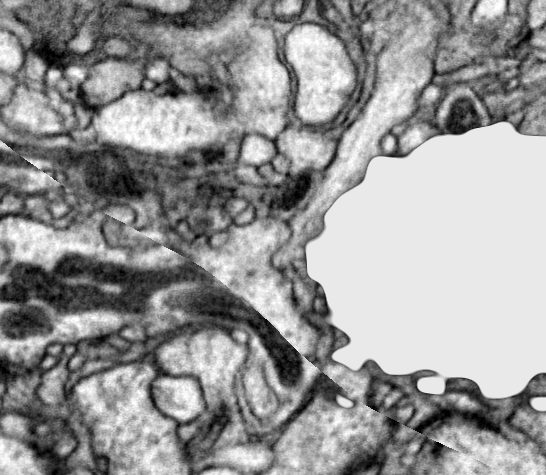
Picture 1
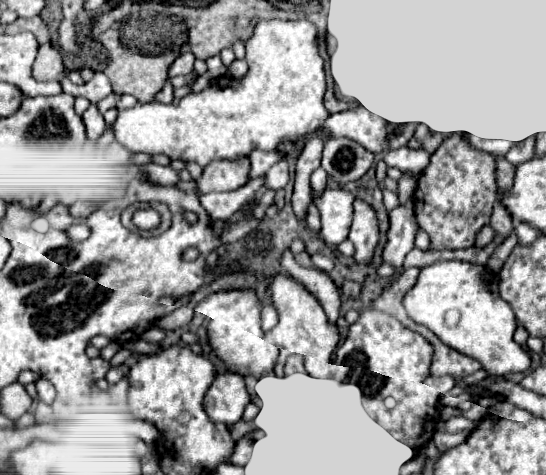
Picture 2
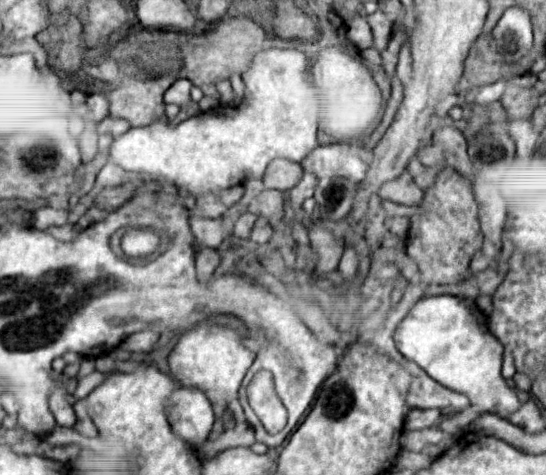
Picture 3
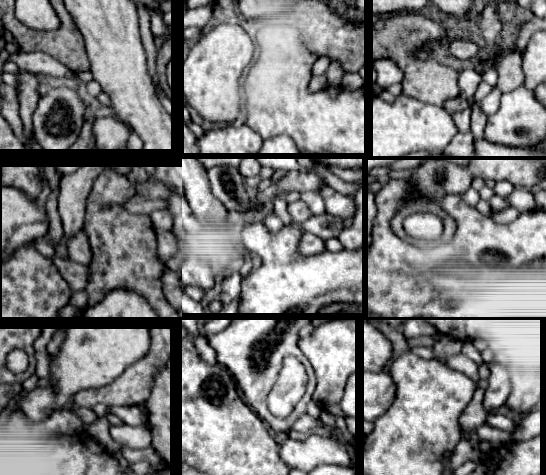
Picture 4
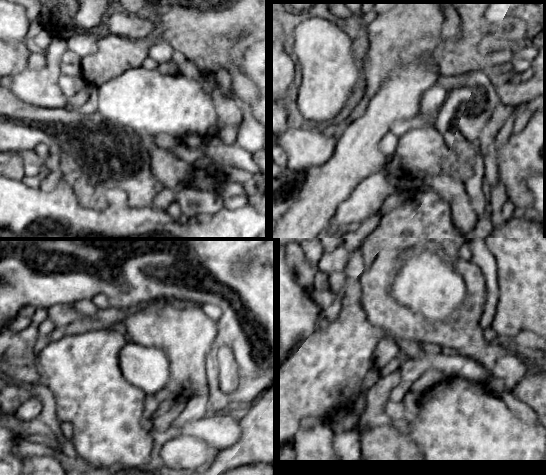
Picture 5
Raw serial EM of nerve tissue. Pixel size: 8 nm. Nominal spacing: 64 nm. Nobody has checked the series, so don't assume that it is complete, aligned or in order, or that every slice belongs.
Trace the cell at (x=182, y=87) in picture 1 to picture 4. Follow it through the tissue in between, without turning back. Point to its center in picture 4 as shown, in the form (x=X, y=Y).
(x=352, y=82)

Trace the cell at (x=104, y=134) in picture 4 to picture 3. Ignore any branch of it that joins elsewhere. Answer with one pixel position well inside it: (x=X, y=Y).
(x=430, y=156)

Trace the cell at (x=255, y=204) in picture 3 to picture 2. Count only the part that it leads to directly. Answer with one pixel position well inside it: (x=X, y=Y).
(x=278, y=177)

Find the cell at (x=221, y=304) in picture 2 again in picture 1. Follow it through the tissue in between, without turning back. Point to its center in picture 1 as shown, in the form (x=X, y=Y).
(x=211, y=355)

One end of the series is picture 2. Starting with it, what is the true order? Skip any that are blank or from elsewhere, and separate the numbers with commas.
2, 3, 4, 1, 5

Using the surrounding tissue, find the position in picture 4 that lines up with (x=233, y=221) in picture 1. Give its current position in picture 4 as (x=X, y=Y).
(x=299, y=224)

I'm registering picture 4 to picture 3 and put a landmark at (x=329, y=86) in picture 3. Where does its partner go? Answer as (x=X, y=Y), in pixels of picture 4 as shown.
(x=232, y=64)

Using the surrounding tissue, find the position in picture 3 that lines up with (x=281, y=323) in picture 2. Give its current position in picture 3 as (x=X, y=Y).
(x=269, y=352)

